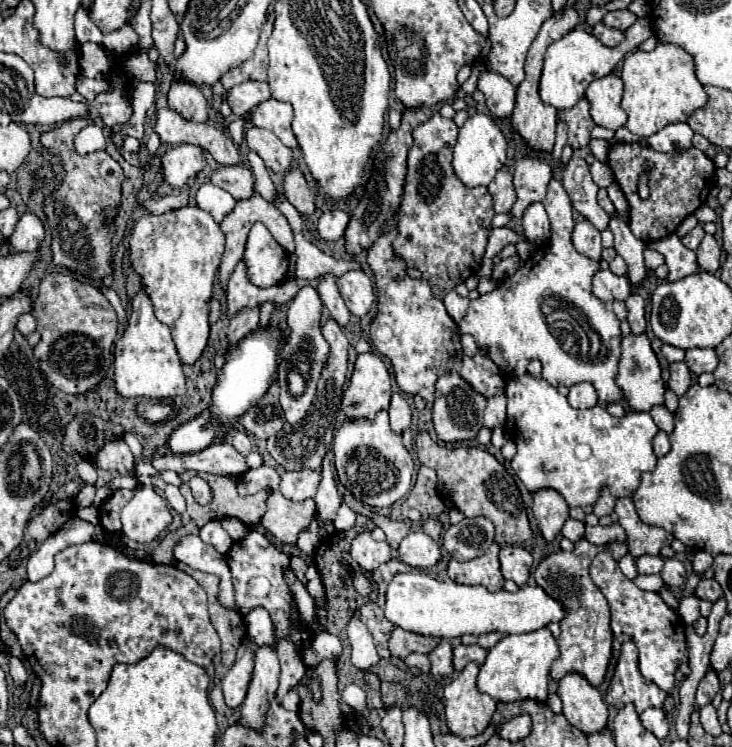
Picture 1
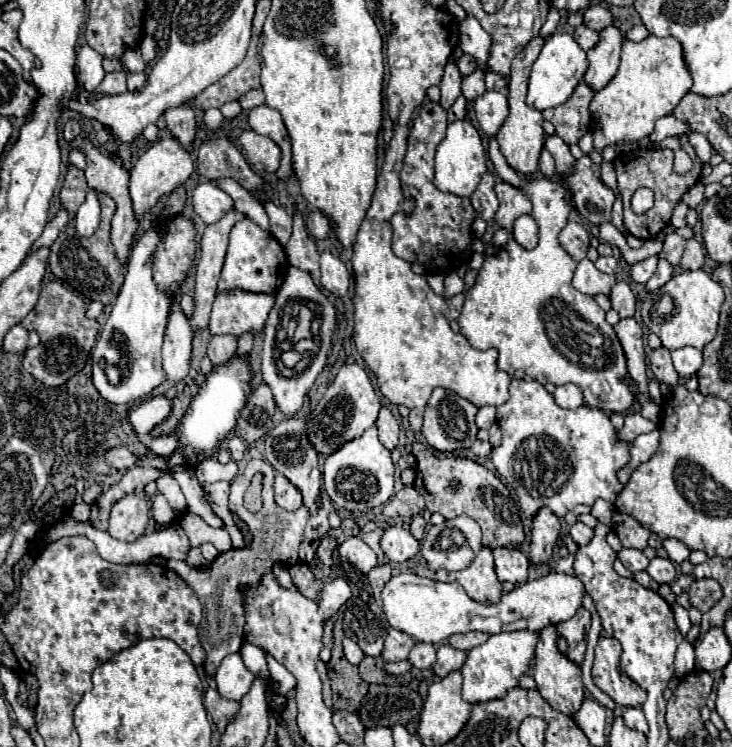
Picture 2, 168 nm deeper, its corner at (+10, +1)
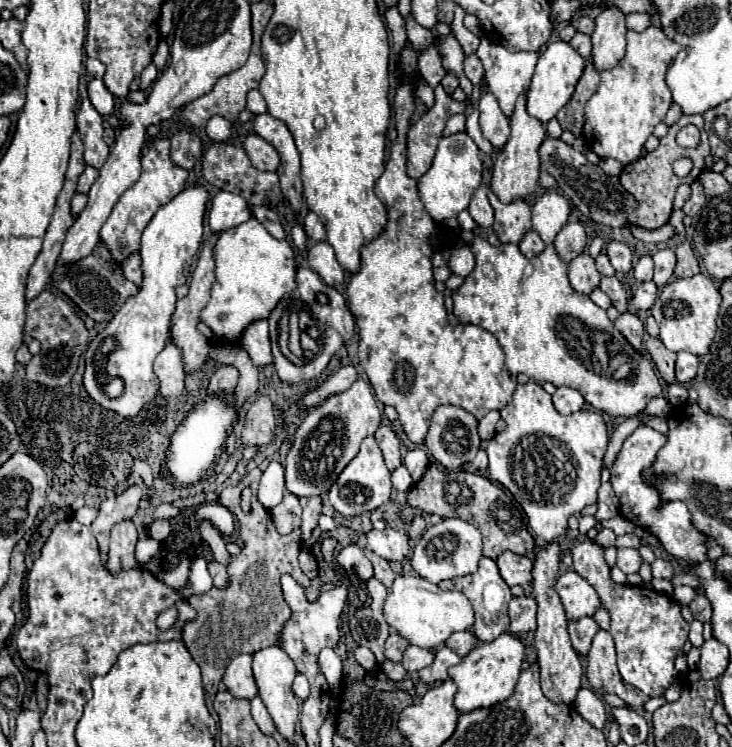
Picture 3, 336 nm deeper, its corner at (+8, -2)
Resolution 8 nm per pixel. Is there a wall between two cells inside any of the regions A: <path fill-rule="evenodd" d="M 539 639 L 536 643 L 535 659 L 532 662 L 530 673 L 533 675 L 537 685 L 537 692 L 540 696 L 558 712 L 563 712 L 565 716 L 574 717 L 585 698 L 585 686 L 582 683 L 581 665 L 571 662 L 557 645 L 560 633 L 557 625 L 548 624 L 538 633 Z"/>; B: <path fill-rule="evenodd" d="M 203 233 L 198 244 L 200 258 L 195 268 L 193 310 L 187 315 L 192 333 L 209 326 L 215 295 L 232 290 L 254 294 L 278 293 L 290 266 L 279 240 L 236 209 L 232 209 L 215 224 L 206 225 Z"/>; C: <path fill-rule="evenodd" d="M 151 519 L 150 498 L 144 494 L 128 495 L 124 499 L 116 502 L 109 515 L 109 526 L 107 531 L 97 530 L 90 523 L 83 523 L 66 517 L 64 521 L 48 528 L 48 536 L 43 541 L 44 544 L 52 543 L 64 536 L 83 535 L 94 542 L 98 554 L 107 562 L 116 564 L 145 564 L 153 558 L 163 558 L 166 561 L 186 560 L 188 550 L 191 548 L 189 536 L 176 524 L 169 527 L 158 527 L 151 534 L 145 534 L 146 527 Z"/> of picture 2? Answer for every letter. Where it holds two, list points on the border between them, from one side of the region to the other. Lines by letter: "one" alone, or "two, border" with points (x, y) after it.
A: one
B: two, border (245, 217), (240, 219), (228, 234), (225, 256), (217, 279), (215, 294)
C: two, border (107, 530), (114, 538), (124, 542), (132, 541), (144, 533)

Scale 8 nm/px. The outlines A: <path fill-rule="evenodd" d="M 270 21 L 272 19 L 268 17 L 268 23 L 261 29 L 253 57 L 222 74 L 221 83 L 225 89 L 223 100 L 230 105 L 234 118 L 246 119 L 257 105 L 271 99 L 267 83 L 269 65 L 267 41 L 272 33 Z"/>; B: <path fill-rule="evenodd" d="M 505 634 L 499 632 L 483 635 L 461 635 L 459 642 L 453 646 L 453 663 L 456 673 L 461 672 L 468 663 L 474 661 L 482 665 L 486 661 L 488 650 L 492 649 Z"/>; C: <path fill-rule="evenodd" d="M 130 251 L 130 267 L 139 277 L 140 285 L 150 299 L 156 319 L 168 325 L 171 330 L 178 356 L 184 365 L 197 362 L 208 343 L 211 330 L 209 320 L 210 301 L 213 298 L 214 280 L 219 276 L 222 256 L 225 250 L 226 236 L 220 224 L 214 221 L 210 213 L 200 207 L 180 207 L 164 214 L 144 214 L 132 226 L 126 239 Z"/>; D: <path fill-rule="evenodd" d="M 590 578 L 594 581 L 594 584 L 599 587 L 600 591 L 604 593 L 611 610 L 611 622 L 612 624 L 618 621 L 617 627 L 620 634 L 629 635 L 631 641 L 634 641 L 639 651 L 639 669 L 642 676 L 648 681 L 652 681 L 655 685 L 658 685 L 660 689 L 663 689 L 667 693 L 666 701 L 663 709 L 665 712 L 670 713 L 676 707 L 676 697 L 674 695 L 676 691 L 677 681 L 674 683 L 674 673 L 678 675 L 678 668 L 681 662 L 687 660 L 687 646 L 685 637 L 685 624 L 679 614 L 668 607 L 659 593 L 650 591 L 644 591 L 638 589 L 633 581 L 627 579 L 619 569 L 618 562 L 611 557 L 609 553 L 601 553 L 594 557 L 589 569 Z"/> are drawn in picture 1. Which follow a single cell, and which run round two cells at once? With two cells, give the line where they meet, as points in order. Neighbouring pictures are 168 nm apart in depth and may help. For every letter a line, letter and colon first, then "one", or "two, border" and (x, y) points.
A: two, border (266, 82), (254, 79), (243, 80), (234, 84), (226, 92), (225, 100)
B: two, border (458, 642), (463, 644), (479, 644), (487, 650)
C: one
D: one

